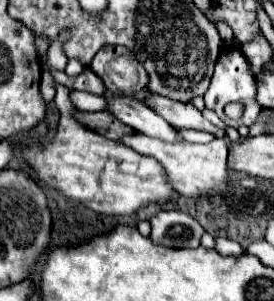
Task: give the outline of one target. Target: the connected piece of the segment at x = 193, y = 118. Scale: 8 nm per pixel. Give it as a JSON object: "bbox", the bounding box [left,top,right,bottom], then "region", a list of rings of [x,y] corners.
{"bbox":[139,93,225,137],"region":[[[143,93],[139,97],[139,101],[143,101],[147,107],[155,109],[155,113],[159,113],[165,121],[169,121],[177,129],[197,129],[197,131],[213,133],[217,137],[223,137],[225,135],[223,129],[219,129],[213,123],[209,123],[201,115],[201,111],[195,109],[195,105],[191,105],[191,103],[171,101],[171,99],[165,99],[161,95],[153,95],[153,93]]]}

